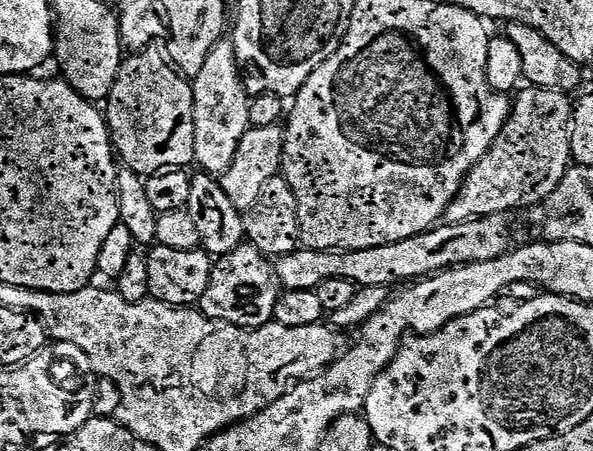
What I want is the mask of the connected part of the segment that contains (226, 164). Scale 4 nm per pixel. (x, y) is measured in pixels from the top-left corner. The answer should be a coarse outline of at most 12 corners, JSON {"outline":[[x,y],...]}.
{"outline":[[236,50],[194,78],[195,163],[230,170],[253,123]]}

